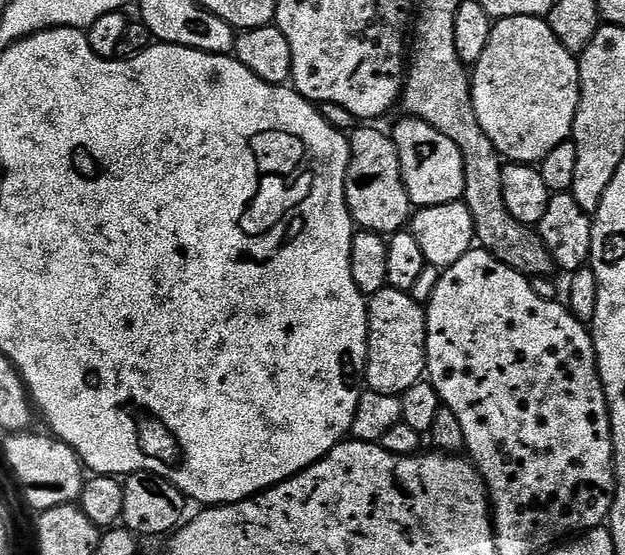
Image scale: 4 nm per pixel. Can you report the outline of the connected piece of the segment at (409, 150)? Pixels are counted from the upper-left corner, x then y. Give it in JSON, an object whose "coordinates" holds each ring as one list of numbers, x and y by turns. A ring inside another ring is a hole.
{"coordinates":[[409,116,403,119,403,122,395,124,392,137,400,160,402,179,411,203,421,208,463,201,466,177,460,148,456,148,456,144,452,144,452,140,444,136,444,132,436,132,432,124,424,124,424,120]]}

